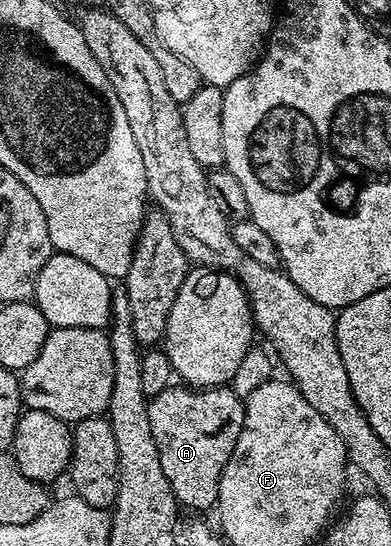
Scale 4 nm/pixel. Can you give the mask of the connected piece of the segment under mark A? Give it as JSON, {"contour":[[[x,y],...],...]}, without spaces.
{"contour":[[[171,386],[149,401],[148,422],[152,426],[152,438],[156,438],[156,450],[160,450],[160,467],[164,469],[168,486],[172,486],[172,494],[183,509],[213,509],[217,505],[220,478],[232,458],[232,450],[236,450],[245,417],[246,405],[243,397],[237,396],[230,386],[197,390],[186,386]]]}

